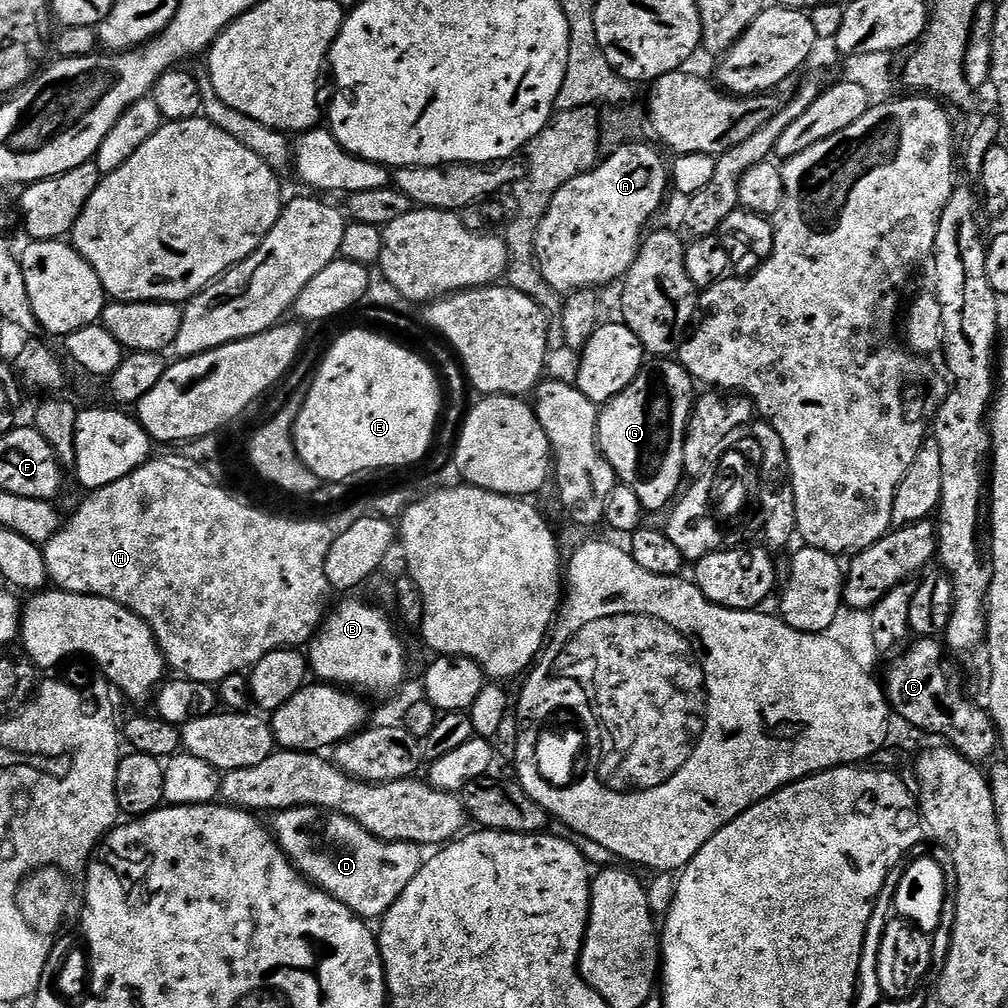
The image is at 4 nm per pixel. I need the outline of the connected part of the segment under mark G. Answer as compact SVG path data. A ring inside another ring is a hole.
M664 358L656 362L653 368L645 367L625 392L603 405L598 416L600 451L608 459L618 480L620 476L619 483L632 488L649 513L669 507L677 497L676 487L685 477L685 448L682 443L682 433L675 426L678 396L696 396L695 383L683 364L672 358Z

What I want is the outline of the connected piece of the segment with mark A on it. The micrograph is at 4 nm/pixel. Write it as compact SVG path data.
M637 142L631 145L630 150L616 150L611 153L612 157L608 161L605 159L593 168L592 171L582 174L573 181L566 182L560 190L553 196L550 202L548 213L545 214L543 222L541 222L540 232L537 234L536 240L536 260L546 282L561 294L571 294L581 290L600 290L603 289L603 284L612 284L623 281L629 270L634 266L637 257L642 249L642 241L645 239L646 231L644 227L648 224L648 219L655 214L660 208L660 203L664 200L664 195L667 194L668 188L670 192L670 164L669 161L664 161L660 157L661 149L659 147L651 148L647 142Z

